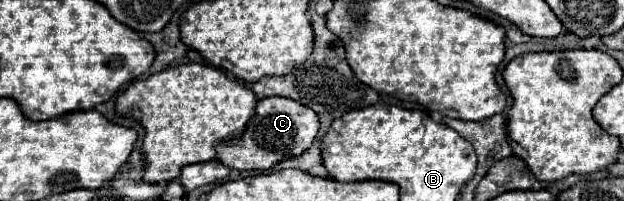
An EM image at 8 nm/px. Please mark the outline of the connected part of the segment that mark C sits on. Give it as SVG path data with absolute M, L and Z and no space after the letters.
M287 97L259 99L257 111L247 123L245 133L237 139L229 139L217 145L217 159L223 161L223 165L227 165L229 169L267 171L285 157L299 157L301 153L305 153L311 147L317 131L319 131L319 117L317 113L311 111L311 107L305 107Z

